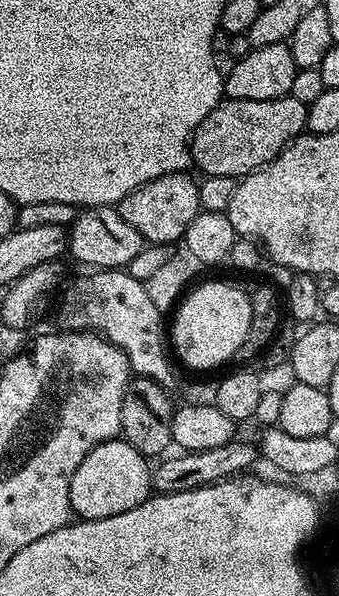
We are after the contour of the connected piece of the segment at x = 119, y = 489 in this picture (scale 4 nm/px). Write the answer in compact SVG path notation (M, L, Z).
M122 438L94 446L94 450L82 458L82 466L74 470L74 478L70 478L70 506L81 520L101 520L114 514L126 514L126 510L134 510L134 506L147 500L153 492L149 457L134 450L134 446Z

